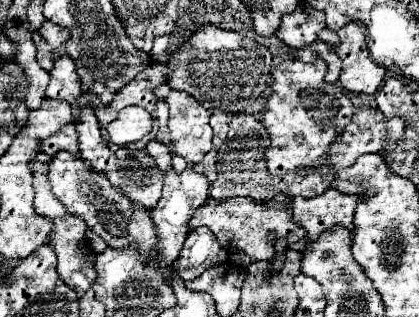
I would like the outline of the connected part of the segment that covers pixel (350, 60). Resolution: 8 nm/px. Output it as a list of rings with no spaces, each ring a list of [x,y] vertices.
[[[360,25],[358,35],[354,35],[352,41],[340,43],[336,47],[338,57],[342,59],[342,73],[340,73],[340,85],[348,93],[376,93],[386,77],[386,69],[378,67],[368,51],[364,41],[364,27]]]

